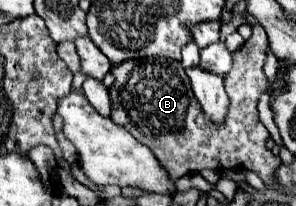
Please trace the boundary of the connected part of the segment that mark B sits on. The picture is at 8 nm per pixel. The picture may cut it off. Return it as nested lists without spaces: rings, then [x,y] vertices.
[[[252,24],[252,36],[234,54],[234,66],[226,80],[226,94],[230,96],[232,108],[224,128],[216,128],[216,124],[206,122],[182,64],[168,58],[138,58],[112,66],[116,80],[110,86],[110,118],[118,126],[126,128],[134,138],[142,140],[174,182],[184,174],[200,172],[202,168],[246,168],[254,170],[264,184],[272,186],[272,182],[278,180],[276,170],[280,166],[280,158],[266,148],[270,132],[258,118],[260,96],[270,88],[270,80],[264,76],[268,48],[270,42],[264,28],[260,24]]]

